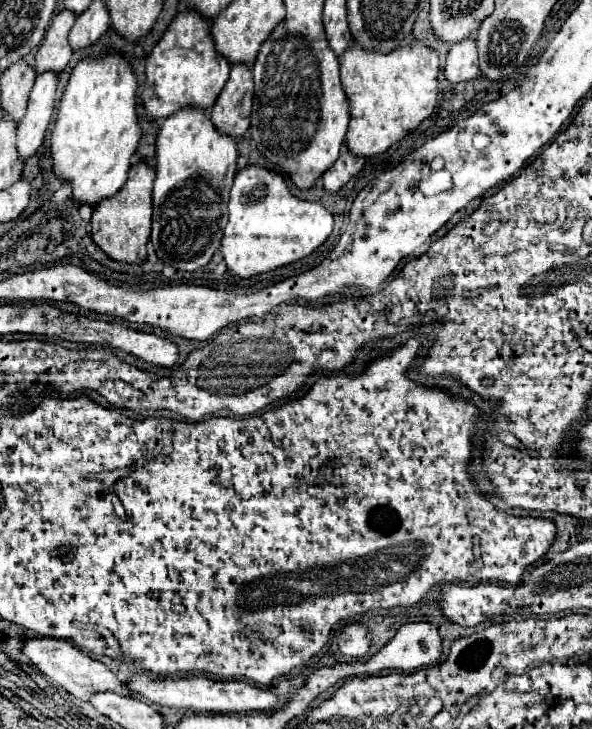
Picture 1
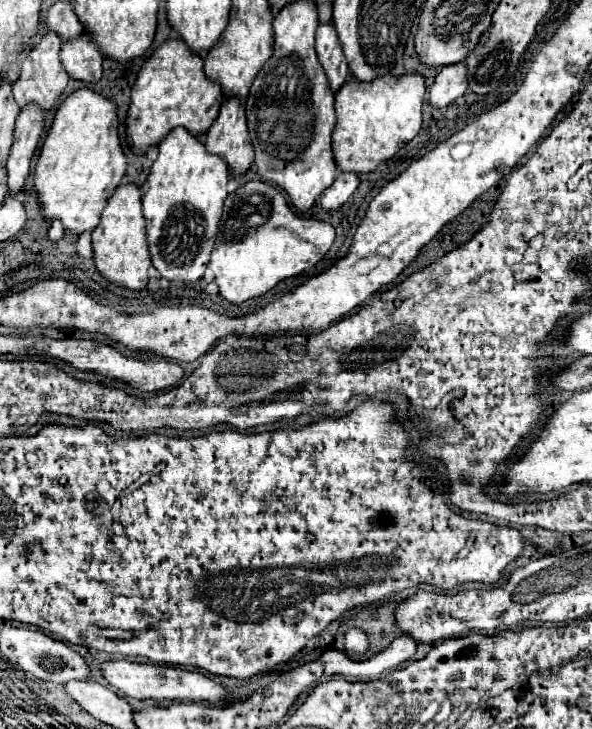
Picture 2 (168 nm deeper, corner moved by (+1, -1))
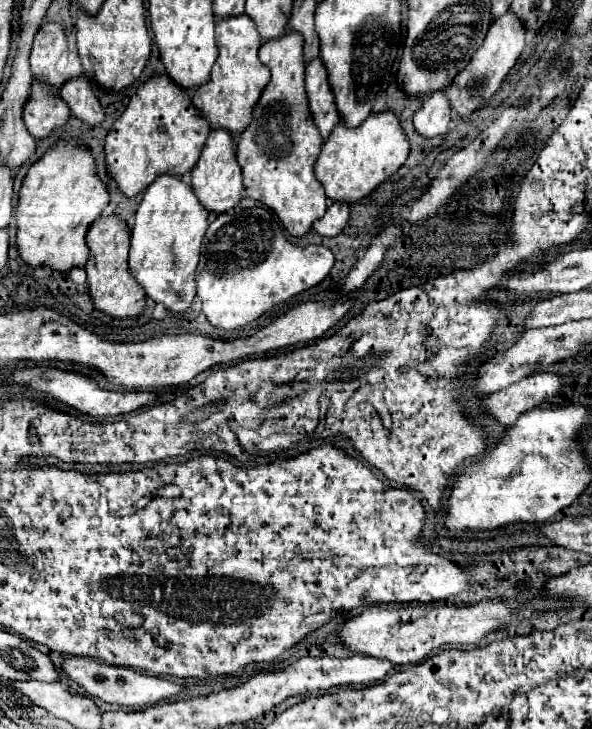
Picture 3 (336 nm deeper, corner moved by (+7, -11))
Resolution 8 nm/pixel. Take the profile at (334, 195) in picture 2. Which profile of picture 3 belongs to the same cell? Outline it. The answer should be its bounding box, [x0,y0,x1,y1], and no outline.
[313,202,349,236]

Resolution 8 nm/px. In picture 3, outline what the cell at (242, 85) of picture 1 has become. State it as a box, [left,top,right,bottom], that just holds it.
[191,128,243,214]

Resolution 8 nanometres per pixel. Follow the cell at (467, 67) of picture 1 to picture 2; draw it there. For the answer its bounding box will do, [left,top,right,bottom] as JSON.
[429,64,467,108]

